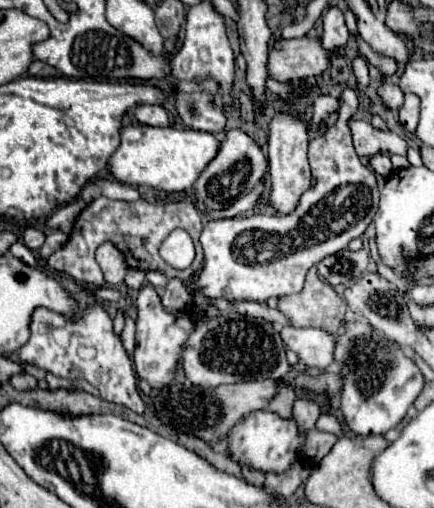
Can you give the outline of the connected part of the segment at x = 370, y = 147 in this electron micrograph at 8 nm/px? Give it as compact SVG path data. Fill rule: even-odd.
M351 119L349 125L351 125L355 153L359 157L373 157L381 151L391 151L391 153L403 155L403 157L407 155L409 147L399 135L395 135L391 131L375 129L371 123L357 121L357 119Z

